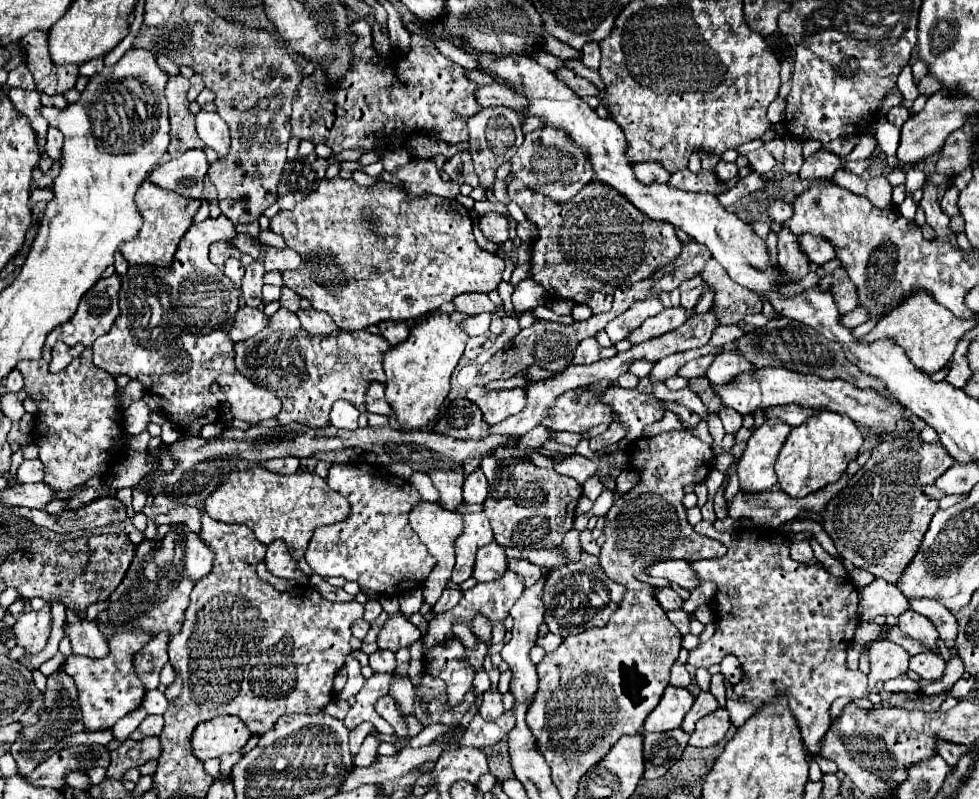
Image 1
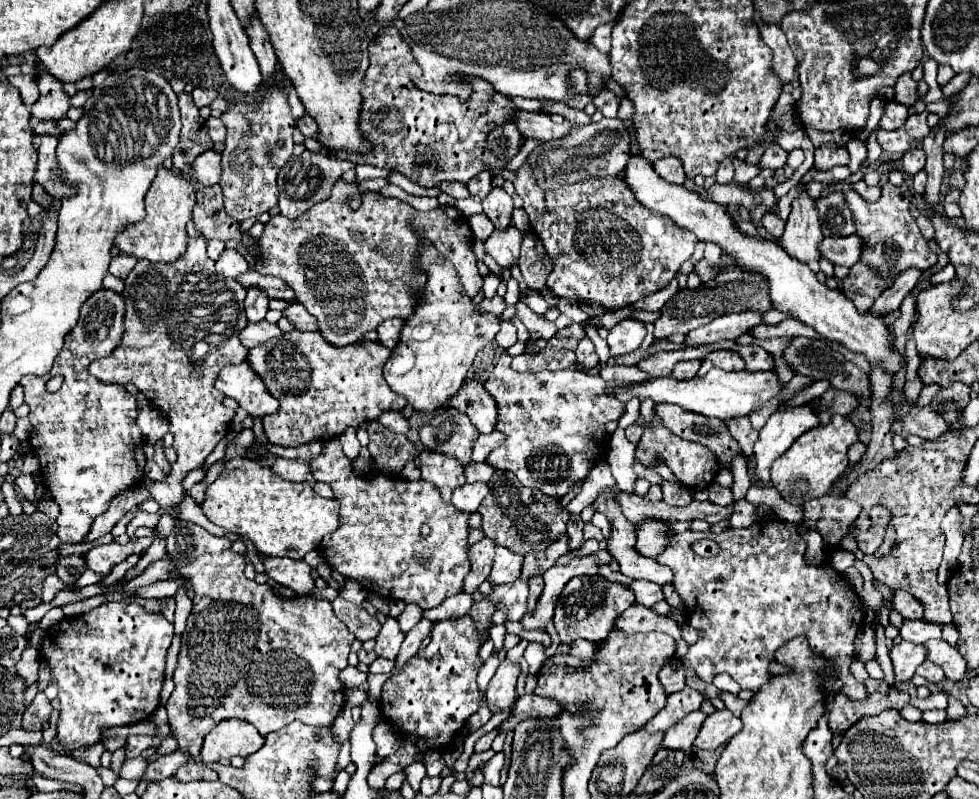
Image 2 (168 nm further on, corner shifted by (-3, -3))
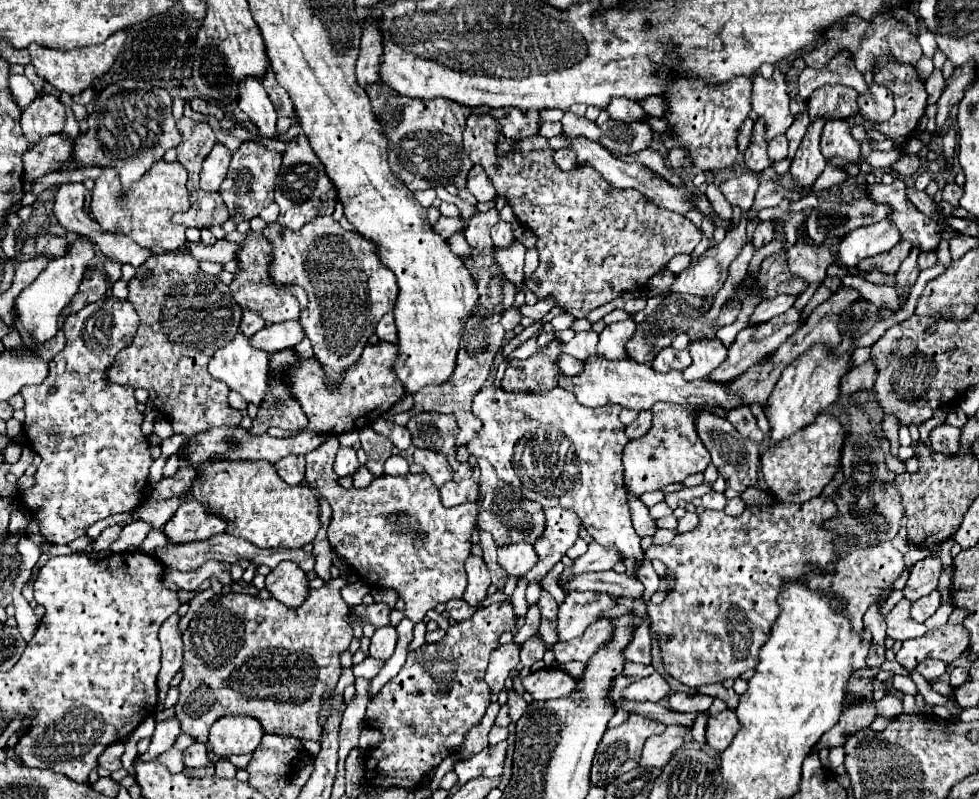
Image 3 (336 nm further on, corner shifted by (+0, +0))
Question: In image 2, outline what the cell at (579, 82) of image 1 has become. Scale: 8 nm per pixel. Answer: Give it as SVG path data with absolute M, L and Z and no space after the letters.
M603 89L597 97L593 97L593 103L603 113L603 117L617 117L617 109L619 109L621 99L613 91Z

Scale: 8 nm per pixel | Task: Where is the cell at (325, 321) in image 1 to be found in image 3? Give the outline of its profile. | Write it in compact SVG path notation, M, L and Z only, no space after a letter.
M248 232L246 240L242 242L242 250L238 252L238 260L240 260L240 272L234 274L234 280L230 284L236 302L242 308L250 308L256 314L260 314L266 322L286 322L286 320L298 320L300 308L298 308L298 300L280 290L266 274L268 274L268 254L270 254L270 244L262 238L260 232Z

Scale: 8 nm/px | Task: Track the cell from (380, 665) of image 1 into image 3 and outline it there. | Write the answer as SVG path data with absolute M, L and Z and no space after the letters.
M366 658L364 662L352 666L352 672L354 672L356 678L368 678L370 680L370 678L374 678L382 670L382 666L384 666L384 662L374 660L374 658Z

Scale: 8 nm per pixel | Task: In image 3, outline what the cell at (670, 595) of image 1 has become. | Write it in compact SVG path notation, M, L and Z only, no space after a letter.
M614 570L610 572L596 572L596 574L582 574L574 576L570 582L566 582L566 592L570 590L598 590L598 592L608 592L616 598L642 598L644 594L644 584L628 574L616 574Z

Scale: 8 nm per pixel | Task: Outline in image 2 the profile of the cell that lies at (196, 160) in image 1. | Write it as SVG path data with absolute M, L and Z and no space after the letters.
M213 149L201 153L201 157L197 157L197 161L193 163L193 175L187 177L203 185L217 185L221 177L221 153Z

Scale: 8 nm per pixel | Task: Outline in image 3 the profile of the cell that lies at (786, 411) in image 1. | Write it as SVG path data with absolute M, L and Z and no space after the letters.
M864 362L858 368L852 368L842 380L840 380L840 396L850 396L858 390L872 390L874 386L874 374L876 368L872 362Z

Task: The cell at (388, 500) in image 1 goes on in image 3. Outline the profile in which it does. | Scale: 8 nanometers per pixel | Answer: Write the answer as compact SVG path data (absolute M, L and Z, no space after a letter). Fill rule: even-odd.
M338 436L326 438L318 450L306 454L306 482L328 498L332 506L332 520L328 526L328 540L332 550L358 574L358 578L374 588L392 588L404 600L404 616L412 622L422 622L428 610L436 604L462 598L466 588L464 562L470 554L472 530L476 528L476 514L480 504L466 502L456 508L446 508L440 502L438 488L430 482L428 474L406 474L406 476L378 476L366 488L352 486L346 490L340 486L338 474L334 474L334 458L338 450ZM416 532L428 532L428 540L422 548L412 546L412 536Z

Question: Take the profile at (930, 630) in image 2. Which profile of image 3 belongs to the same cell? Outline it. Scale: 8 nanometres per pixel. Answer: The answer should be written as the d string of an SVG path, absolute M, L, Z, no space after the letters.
M902 598L886 616L888 624L888 636L894 640L910 640L910 638L920 638L926 634L926 626L918 624L910 618L910 600Z

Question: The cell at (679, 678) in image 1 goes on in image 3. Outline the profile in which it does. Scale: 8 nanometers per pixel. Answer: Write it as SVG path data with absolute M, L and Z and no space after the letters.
M654 672L634 684L630 684L624 692L622 692L622 698L628 698L628 700L636 700L636 702L644 702L644 700L650 700L650 702L662 702L666 696L670 694L670 684L668 680Z

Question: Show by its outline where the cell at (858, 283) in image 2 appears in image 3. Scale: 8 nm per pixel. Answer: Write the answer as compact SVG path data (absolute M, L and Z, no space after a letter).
M898 242L892 250L888 252L882 252L878 256L870 256L870 258L864 258L862 262L858 262L858 272L860 274L866 274L866 272L882 272L884 276L894 276L898 272L898 266L902 264L902 260L908 256L910 252L910 242Z

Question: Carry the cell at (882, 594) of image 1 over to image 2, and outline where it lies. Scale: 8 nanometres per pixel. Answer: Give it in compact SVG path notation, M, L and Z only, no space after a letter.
M895 591L893 609L899 611L905 619L921 619L923 615L923 603L915 599L909 591Z

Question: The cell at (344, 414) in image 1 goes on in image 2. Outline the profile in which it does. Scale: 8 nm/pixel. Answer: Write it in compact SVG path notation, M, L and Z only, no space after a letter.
M345 429L345 433L341 433L339 441L341 441L341 445L343 445L345 457L347 457L349 461L355 461L355 459L359 457L359 449L361 449L361 445L359 445L359 441L357 441L357 431L355 431L355 429Z

